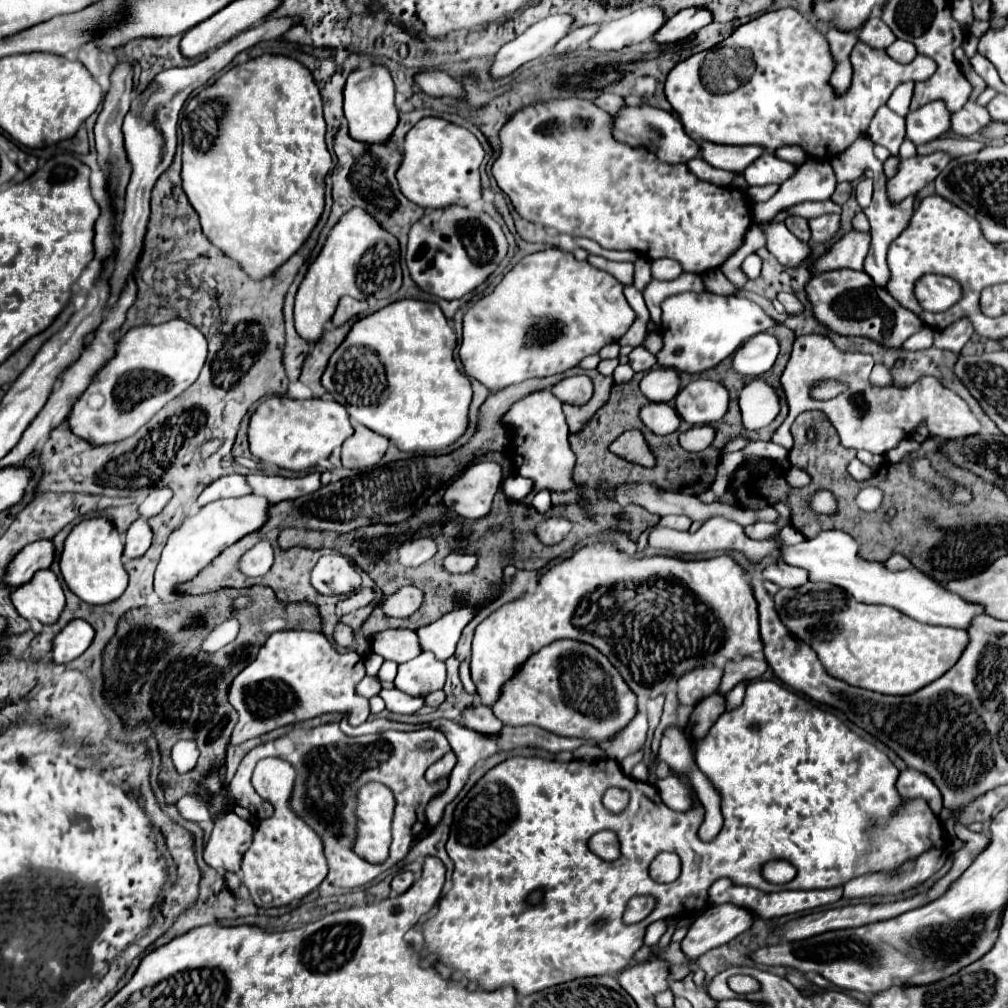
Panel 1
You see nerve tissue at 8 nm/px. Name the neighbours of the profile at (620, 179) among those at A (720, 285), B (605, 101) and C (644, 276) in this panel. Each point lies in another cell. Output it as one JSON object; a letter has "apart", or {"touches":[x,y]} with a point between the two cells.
{"A":{"touches":[710,270]},"B":{"touches":[601,107]},"C":{"touches":[645,257]}}

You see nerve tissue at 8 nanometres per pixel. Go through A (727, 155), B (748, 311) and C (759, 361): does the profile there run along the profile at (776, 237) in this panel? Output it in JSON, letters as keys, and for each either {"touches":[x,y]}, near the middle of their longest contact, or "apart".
{"A":"apart","B":"apart","C":"apart"}

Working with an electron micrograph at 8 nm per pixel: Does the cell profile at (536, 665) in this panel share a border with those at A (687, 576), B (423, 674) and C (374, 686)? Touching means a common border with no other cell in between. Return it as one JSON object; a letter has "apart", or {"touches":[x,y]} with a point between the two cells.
{"A":{"touches":[579,642]},"B":"apart","C":"apart"}

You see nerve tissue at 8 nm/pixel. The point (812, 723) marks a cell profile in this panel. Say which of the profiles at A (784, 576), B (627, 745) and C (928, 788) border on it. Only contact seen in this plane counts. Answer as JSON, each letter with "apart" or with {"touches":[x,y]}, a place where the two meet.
{"A":"apart","B":{"touches":[613,759]},"C":{"touches":[913,798]}}

